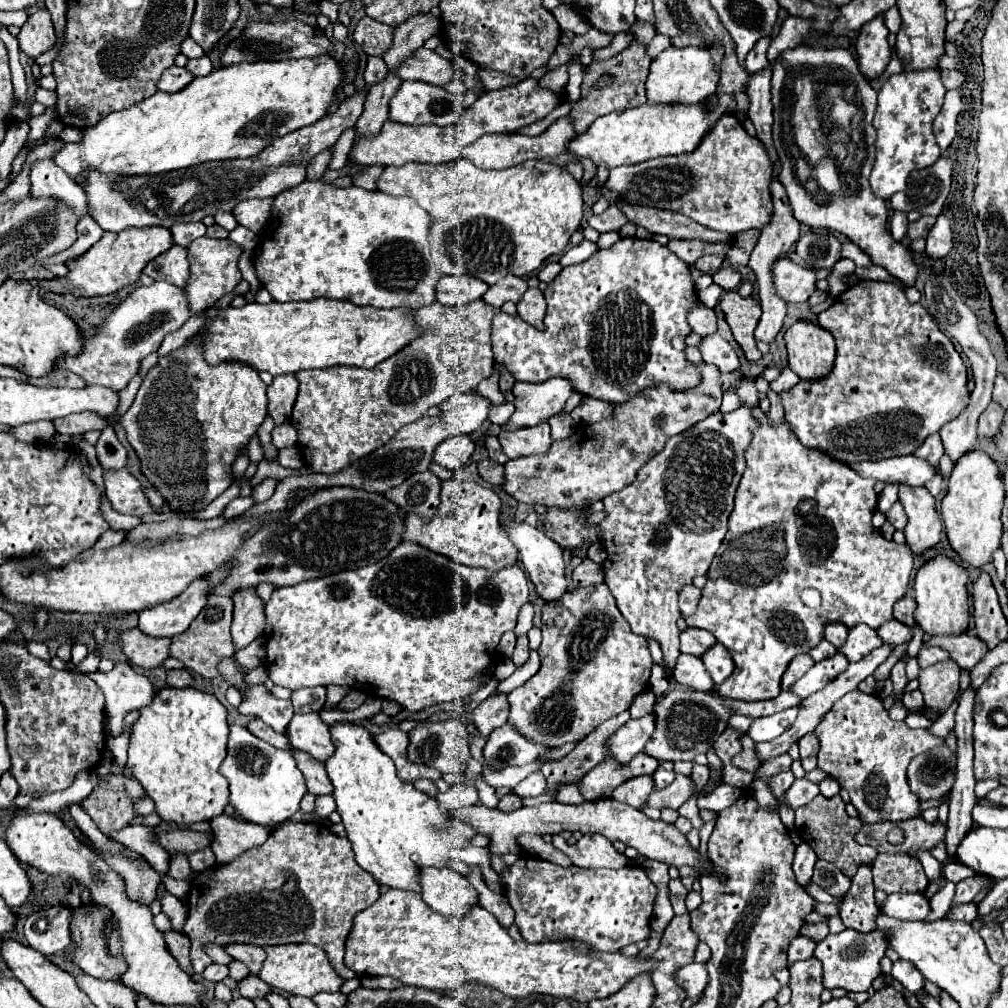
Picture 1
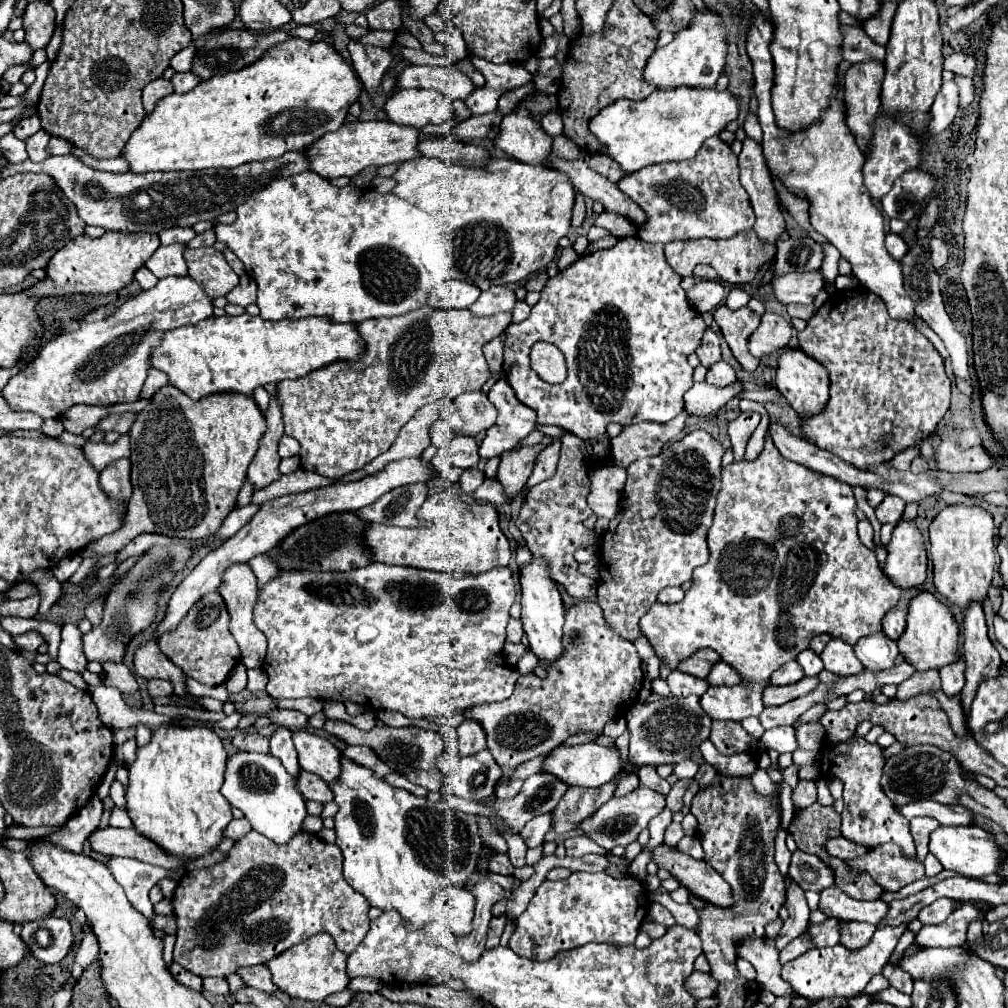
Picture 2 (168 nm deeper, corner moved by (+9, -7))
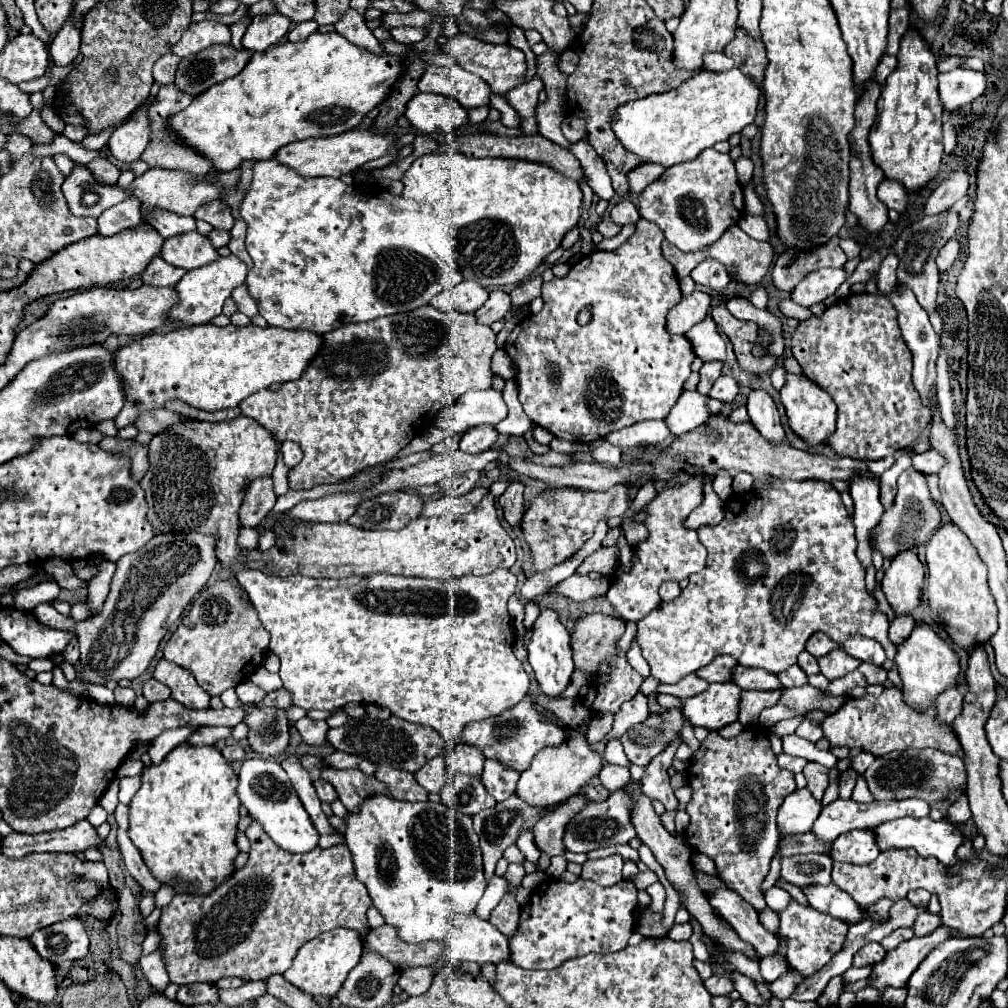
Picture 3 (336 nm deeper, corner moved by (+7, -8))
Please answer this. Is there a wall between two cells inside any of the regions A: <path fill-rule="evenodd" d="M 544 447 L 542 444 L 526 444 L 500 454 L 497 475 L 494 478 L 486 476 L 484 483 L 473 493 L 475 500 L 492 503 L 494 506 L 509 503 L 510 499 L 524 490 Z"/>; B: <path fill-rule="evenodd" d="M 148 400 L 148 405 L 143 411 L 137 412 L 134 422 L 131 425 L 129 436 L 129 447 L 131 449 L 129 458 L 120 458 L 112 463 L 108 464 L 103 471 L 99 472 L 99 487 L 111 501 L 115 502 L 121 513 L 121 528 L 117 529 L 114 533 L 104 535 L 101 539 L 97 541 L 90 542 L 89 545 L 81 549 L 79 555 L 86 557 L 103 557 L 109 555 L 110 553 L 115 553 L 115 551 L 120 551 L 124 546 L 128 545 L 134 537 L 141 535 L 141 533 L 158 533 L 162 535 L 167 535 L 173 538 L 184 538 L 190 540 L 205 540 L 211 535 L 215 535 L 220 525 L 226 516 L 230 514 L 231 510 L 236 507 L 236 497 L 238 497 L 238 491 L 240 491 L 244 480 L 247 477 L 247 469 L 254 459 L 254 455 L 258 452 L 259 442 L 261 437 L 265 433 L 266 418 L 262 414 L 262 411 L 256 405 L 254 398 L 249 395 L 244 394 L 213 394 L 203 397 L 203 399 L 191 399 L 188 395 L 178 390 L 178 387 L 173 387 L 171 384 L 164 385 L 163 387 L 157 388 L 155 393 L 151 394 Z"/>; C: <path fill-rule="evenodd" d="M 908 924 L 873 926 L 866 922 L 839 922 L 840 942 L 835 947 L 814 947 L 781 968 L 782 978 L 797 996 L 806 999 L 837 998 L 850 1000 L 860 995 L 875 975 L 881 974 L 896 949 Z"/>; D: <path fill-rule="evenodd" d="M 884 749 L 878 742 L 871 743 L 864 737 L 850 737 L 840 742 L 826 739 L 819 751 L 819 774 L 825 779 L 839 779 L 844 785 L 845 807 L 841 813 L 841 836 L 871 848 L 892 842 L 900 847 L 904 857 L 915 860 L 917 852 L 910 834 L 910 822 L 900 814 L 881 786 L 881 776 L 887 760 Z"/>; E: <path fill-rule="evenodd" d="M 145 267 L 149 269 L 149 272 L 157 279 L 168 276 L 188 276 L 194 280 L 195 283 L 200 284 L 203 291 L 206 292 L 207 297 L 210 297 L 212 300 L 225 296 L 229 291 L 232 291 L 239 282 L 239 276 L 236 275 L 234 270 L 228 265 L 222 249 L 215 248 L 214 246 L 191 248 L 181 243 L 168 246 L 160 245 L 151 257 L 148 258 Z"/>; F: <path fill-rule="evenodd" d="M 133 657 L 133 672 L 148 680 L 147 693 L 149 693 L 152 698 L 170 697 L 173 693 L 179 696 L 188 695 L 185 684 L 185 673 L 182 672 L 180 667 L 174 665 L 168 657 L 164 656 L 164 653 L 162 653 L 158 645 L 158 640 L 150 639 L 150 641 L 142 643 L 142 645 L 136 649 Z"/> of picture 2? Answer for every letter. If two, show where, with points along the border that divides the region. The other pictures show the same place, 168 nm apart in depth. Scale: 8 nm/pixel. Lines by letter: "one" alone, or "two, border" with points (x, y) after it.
A: two, border (496, 476), (504, 492), (510, 498)
B: two, border (129, 457), (132, 491), (125, 505), (127, 509), (124, 512), (122, 526)
C: two, border (877, 926), (869, 940), (858, 949), (848, 948), (839, 943)
D: one
E: two, border (185, 246), (182, 256), (187, 267), (187, 275)
F: two, border (148, 680), (154, 677), (167, 679), (175, 692)

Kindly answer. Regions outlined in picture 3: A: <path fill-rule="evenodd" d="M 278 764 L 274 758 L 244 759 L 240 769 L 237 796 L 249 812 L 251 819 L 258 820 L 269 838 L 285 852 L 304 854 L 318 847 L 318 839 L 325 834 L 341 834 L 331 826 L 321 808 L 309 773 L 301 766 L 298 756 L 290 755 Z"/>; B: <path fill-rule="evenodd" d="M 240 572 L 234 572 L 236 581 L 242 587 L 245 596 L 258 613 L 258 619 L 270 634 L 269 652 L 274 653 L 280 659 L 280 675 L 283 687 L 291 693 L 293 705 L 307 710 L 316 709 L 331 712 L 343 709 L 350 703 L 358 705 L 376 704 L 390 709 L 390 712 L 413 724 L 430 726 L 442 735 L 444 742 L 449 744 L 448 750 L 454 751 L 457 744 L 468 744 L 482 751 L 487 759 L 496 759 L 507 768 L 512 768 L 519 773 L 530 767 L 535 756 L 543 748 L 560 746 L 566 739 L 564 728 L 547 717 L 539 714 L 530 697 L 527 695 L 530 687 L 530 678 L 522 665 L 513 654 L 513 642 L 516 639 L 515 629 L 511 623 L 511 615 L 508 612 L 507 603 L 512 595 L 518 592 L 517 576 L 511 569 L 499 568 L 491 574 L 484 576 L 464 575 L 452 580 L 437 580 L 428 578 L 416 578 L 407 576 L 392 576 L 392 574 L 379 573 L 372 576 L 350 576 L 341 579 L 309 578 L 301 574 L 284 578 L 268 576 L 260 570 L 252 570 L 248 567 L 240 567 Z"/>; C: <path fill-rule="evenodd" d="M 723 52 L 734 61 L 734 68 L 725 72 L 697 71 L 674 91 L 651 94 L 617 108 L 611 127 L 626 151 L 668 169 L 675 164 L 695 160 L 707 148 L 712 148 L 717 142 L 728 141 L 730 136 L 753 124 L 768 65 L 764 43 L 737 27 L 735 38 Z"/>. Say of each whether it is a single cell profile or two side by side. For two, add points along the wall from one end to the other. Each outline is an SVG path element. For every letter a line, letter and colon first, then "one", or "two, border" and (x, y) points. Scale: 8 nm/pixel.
A: two, border (281, 765), (297, 797), (301, 801), (302, 807), (320, 835)
B: two, border (526, 696), (498, 715), (470, 722), (460, 736), (449, 745)
C: two, border (735, 67), (748, 75), (760, 85)

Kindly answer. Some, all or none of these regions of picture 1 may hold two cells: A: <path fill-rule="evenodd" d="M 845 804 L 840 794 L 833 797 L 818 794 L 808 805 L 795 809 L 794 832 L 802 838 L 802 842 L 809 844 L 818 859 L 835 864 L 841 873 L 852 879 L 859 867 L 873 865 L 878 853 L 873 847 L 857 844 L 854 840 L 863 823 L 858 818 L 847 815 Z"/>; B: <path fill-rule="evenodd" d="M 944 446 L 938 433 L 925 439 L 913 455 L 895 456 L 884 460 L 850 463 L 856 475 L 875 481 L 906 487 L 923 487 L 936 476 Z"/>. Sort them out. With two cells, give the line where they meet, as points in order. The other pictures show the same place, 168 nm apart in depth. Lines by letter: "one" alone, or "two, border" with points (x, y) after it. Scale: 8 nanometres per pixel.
A: one
B: two, border (913, 455), (924, 459), (936, 467)

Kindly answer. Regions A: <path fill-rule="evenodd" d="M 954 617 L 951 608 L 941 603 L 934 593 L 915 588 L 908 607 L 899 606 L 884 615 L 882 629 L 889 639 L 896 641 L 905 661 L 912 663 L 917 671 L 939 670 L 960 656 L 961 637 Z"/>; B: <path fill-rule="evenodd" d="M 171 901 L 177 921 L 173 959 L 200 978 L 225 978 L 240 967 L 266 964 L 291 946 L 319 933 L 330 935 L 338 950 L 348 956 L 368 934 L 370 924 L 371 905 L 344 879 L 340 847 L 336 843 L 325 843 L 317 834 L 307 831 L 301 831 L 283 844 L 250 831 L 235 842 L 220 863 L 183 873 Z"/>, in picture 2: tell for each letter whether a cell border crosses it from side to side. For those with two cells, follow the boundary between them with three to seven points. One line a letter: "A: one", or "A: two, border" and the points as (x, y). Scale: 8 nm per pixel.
A: two, border (906, 607), (905, 628), (895, 640)
B: one

